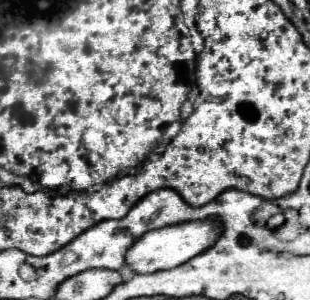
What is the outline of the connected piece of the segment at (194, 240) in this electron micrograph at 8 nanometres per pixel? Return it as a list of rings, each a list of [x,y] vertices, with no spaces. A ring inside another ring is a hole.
[[[214,218],[202,220],[202,222],[174,224],[174,226],[166,226],[166,228],[160,228],[160,230],[146,232],[144,236],[136,238],[134,244],[126,250],[126,256],[124,256],[126,268],[134,274],[152,274],[152,272],[158,272],[158,270],[176,268],[182,262],[188,262],[190,258],[200,254],[202,250],[208,250],[214,244],[214,238],[218,238],[220,232],[222,232],[222,228]]]

